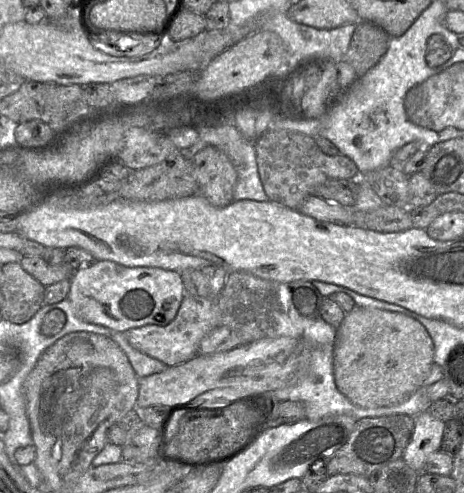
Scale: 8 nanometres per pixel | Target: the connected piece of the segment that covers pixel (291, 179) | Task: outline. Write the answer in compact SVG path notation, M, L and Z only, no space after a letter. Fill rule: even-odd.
M267 130L255 142L259 178L267 198L299 210L316 187L327 182L347 184L359 174L357 165L344 155L328 155L317 146L314 137L287 131Z

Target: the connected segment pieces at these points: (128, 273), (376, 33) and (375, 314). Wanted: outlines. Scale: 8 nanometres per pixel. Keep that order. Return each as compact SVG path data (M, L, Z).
M93 260L89 266L71 274L66 299L69 299L75 314L82 320L116 332L125 332L147 324L166 325L176 316L184 296L185 288L180 272L155 267L126 267L110 260Z
M361 20L355 24L346 62L354 67L357 79L379 62L388 49L390 38L391 36L376 23Z
M355 305L337 327L334 379L339 391L361 407L390 406L423 385L433 357L433 341L420 322L401 313Z

